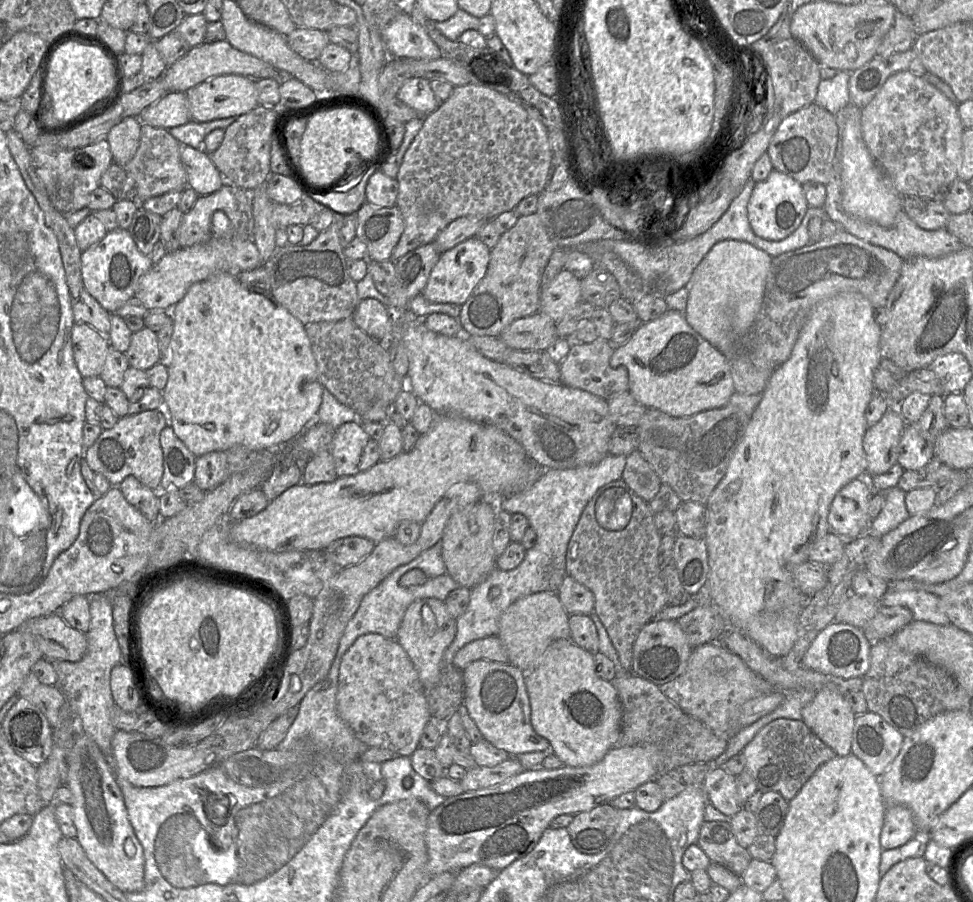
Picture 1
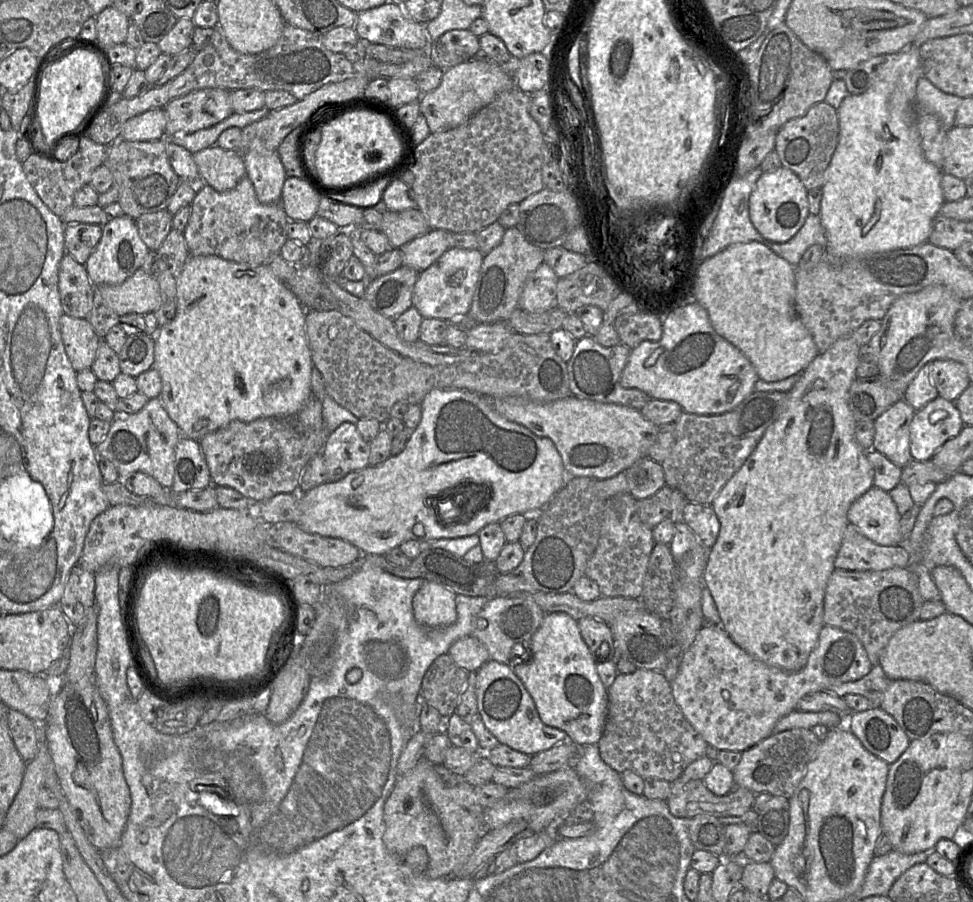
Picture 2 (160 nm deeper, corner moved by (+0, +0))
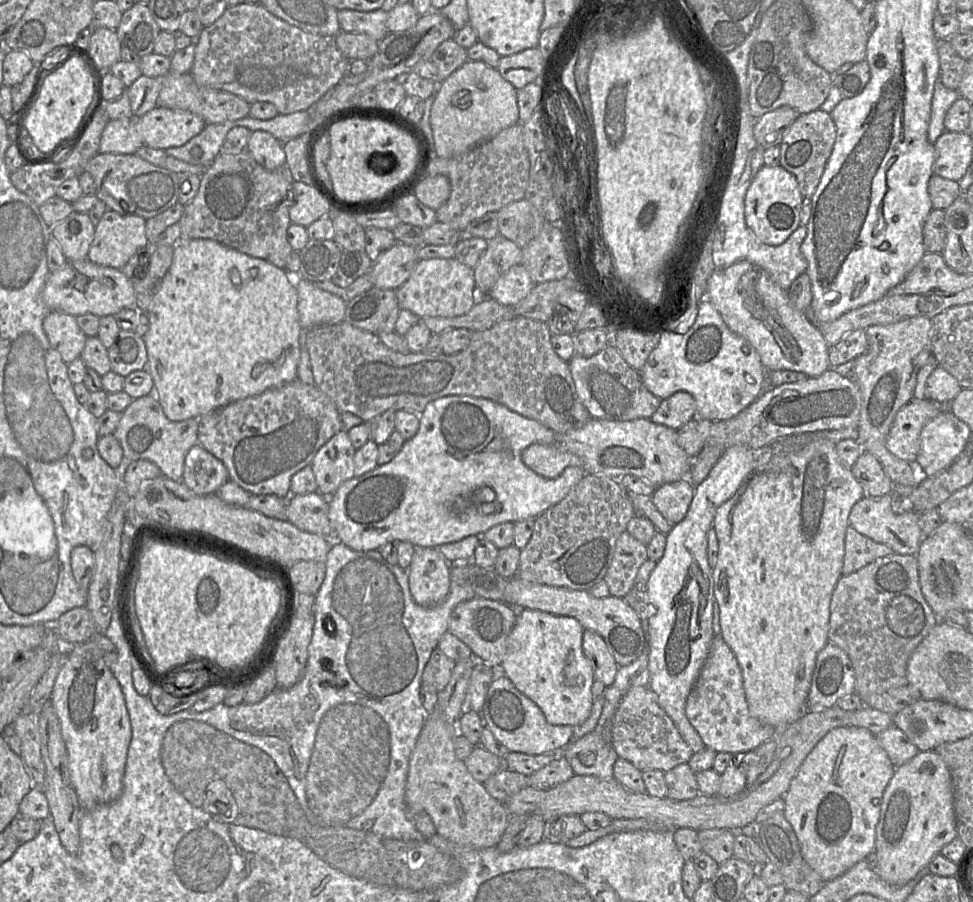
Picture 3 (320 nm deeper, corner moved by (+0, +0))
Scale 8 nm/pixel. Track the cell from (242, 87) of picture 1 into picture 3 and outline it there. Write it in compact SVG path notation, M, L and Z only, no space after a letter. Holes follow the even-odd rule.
M159 106L135 119L144 145L163 150L186 144L206 126L200 116L189 111Z

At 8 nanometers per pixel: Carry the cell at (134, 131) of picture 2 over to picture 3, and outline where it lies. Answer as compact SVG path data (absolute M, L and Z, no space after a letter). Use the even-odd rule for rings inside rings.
M134 117L109 120L102 132L99 153L135 154L143 145Z

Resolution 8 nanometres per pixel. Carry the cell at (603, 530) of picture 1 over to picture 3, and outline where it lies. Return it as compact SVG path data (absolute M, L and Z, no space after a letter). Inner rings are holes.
M627 530L622 532L616 541L610 566L603 578L610 595L624 598L647 558L647 545L635 539Z

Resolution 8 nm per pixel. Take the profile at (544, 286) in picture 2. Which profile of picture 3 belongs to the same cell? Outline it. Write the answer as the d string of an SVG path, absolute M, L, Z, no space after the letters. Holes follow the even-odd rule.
M517 264L497 280L489 292L489 297L505 306L515 306L529 294L534 286L526 268Z

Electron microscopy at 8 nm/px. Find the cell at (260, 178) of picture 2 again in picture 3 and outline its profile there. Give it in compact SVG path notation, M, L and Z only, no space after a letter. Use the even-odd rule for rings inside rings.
M262 130L251 132L246 150L258 164L268 170L286 168L286 154L283 143L269 132Z

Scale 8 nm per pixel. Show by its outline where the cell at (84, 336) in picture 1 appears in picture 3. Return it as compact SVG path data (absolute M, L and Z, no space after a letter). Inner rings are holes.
M50 311L42 326L50 345L59 352L66 364L80 357L87 336L78 326L76 317L60 311Z

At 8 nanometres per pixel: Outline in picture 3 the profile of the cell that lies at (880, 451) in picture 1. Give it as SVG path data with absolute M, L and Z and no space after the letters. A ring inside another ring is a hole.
M915 399L902 406L891 425L886 439L888 450L902 460L912 462L920 449L920 435L925 424L941 413L948 404Z

